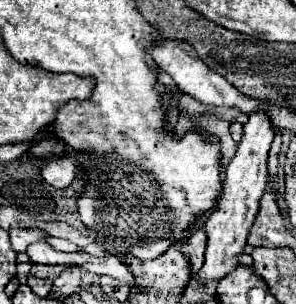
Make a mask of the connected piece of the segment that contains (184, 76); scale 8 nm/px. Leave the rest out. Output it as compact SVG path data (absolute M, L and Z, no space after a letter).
M165 40L161 46L155 46L151 54L153 54L155 62L159 64L159 68L165 70L169 76L173 76L173 80L177 82L177 86L185 94L193 96L195 100L199 100L199 102L203 102L207 106L237 106L247 114L251 114L255 108L263 106L261 100L253 100L253 98L243 96L241 92L237 92L237 88L229 86L229 82L225 78L221 78L217 72L209 70L209 66L205 66L205 62L201 62L201 58L197 58L197 52L185 42Z

